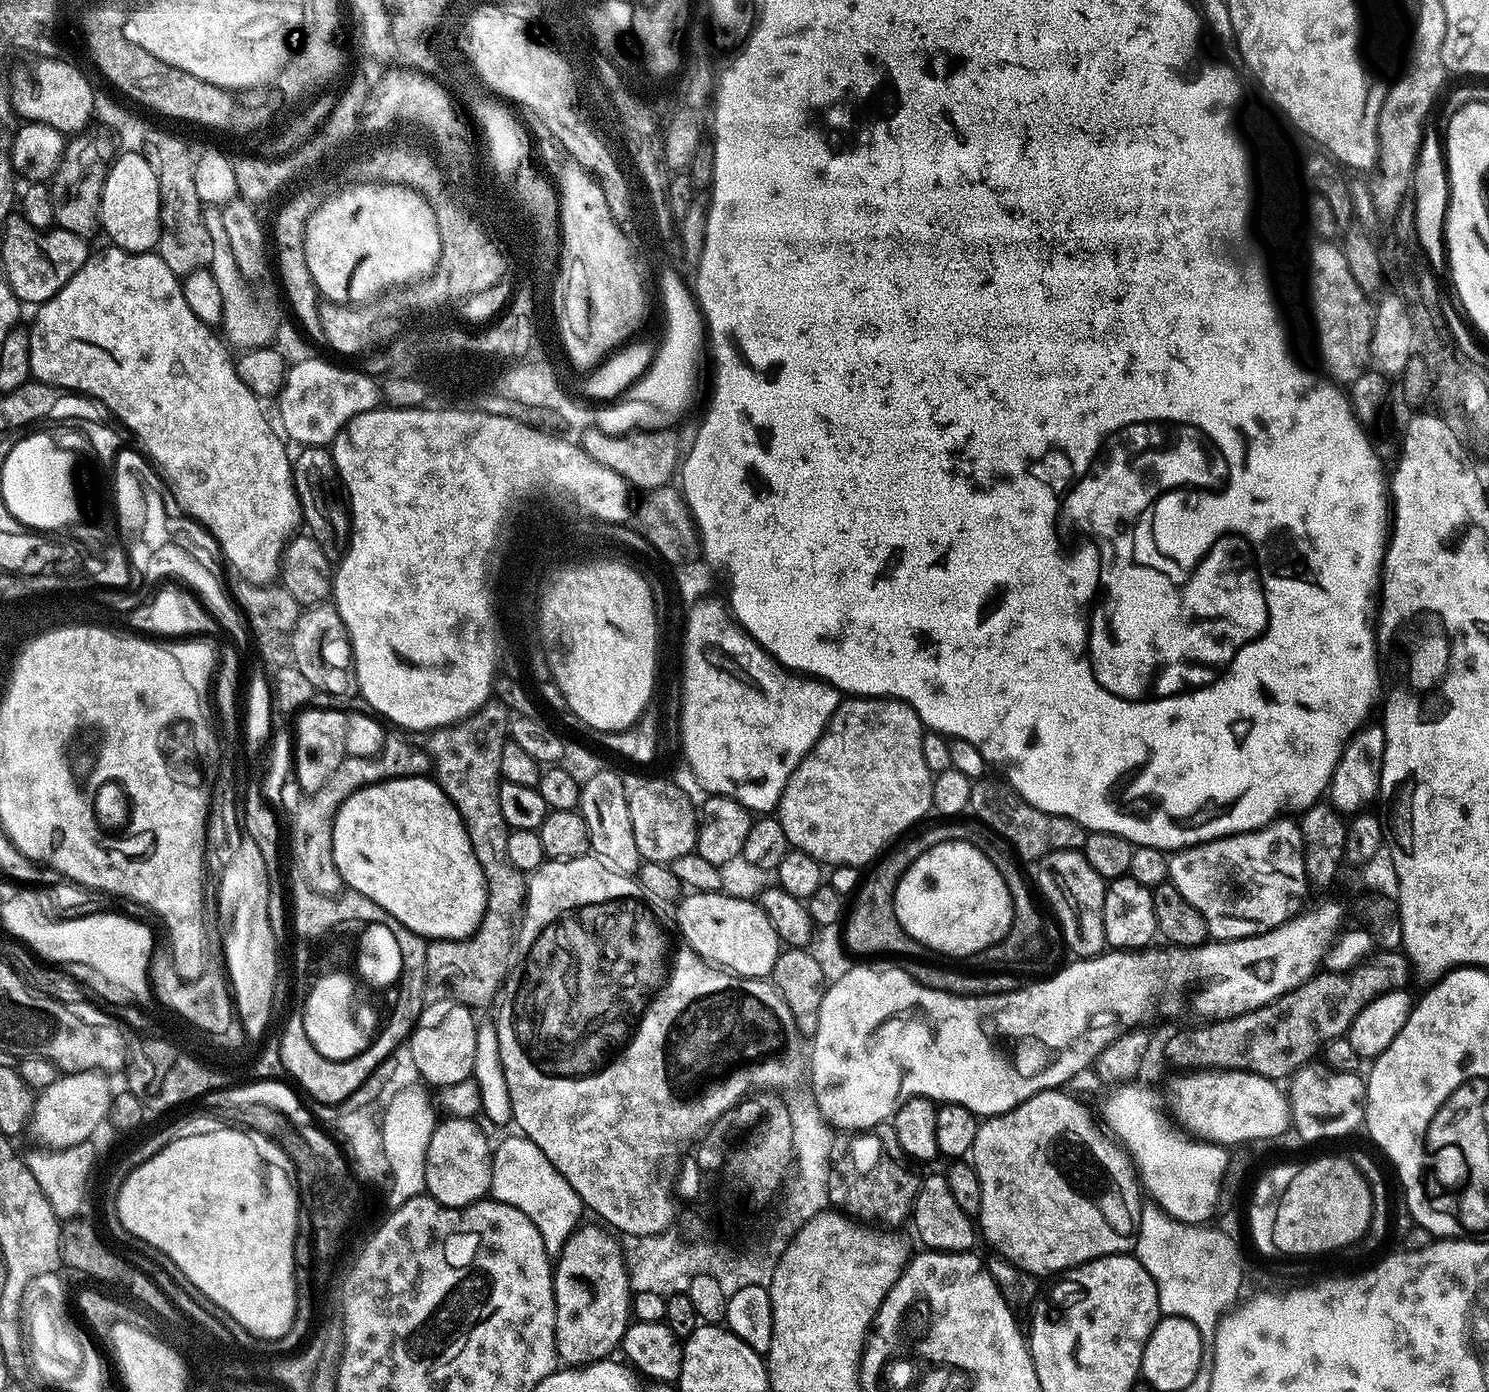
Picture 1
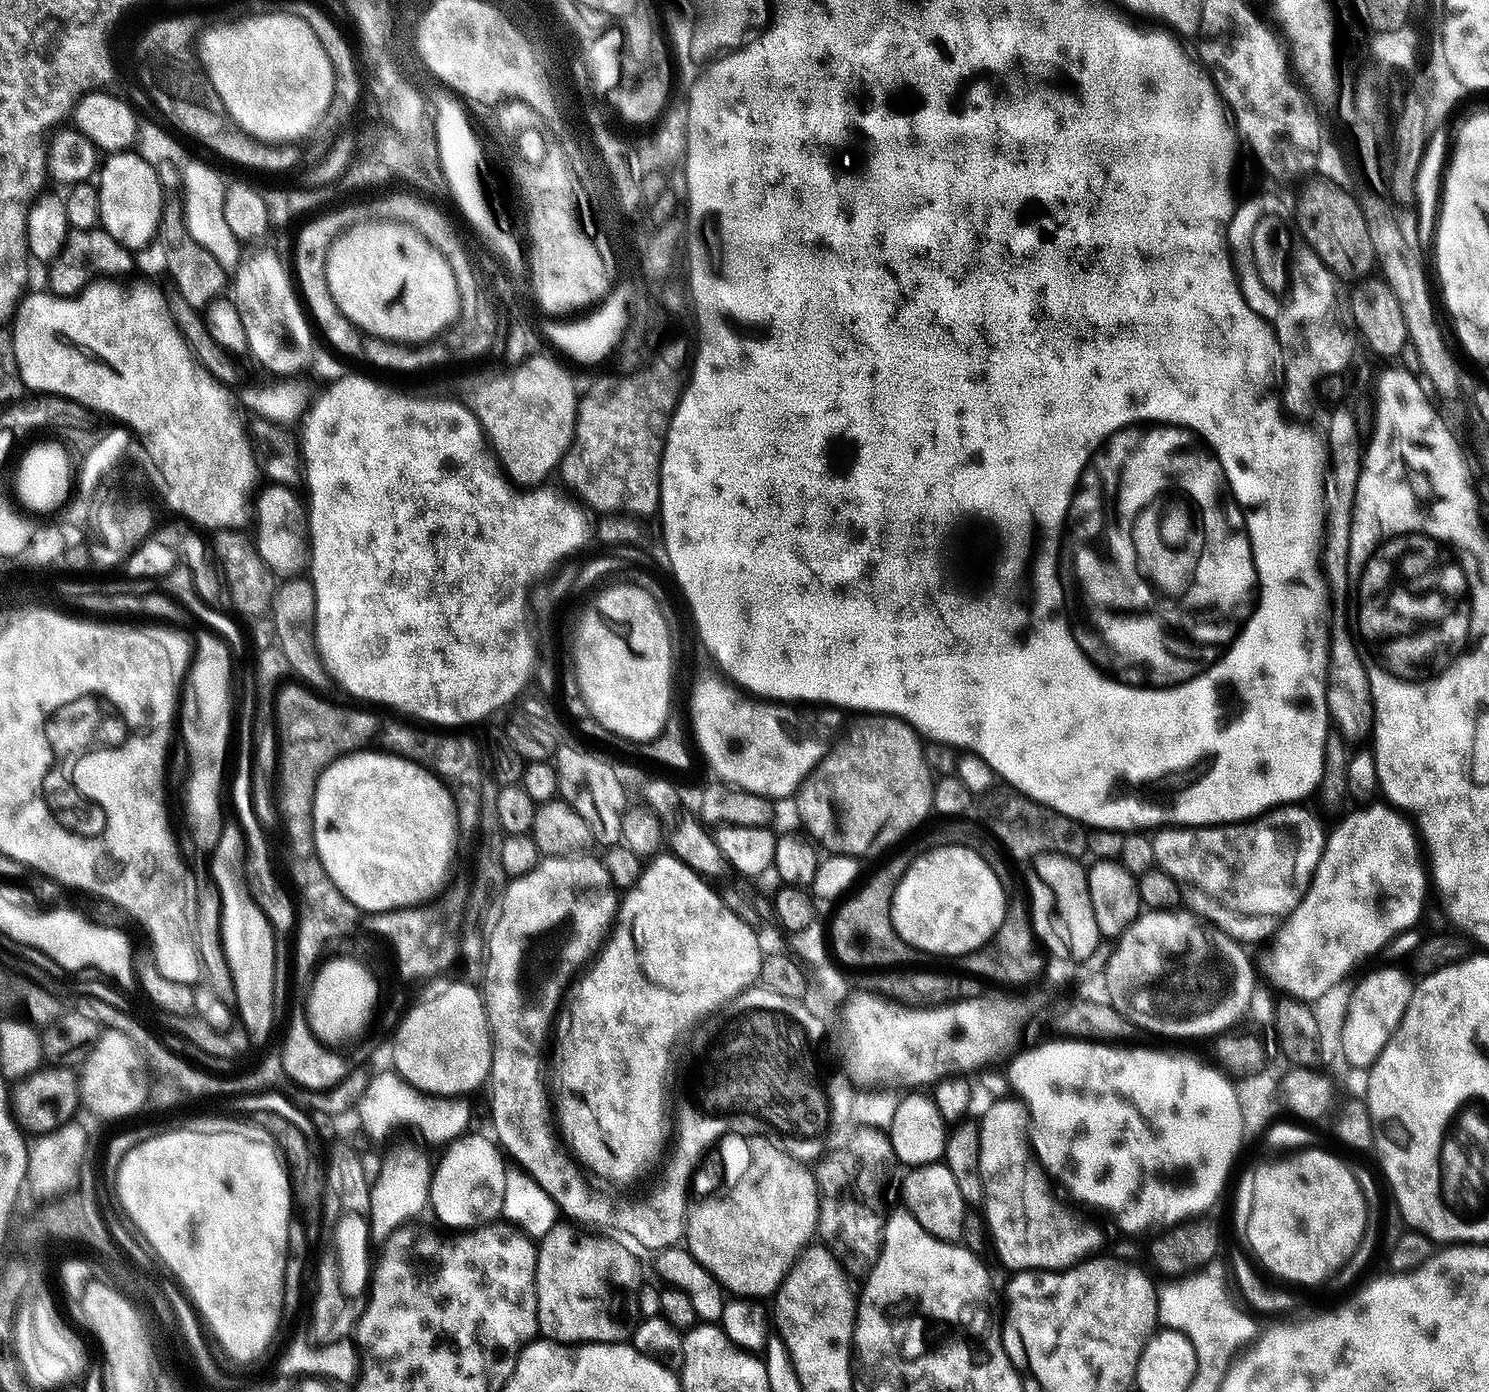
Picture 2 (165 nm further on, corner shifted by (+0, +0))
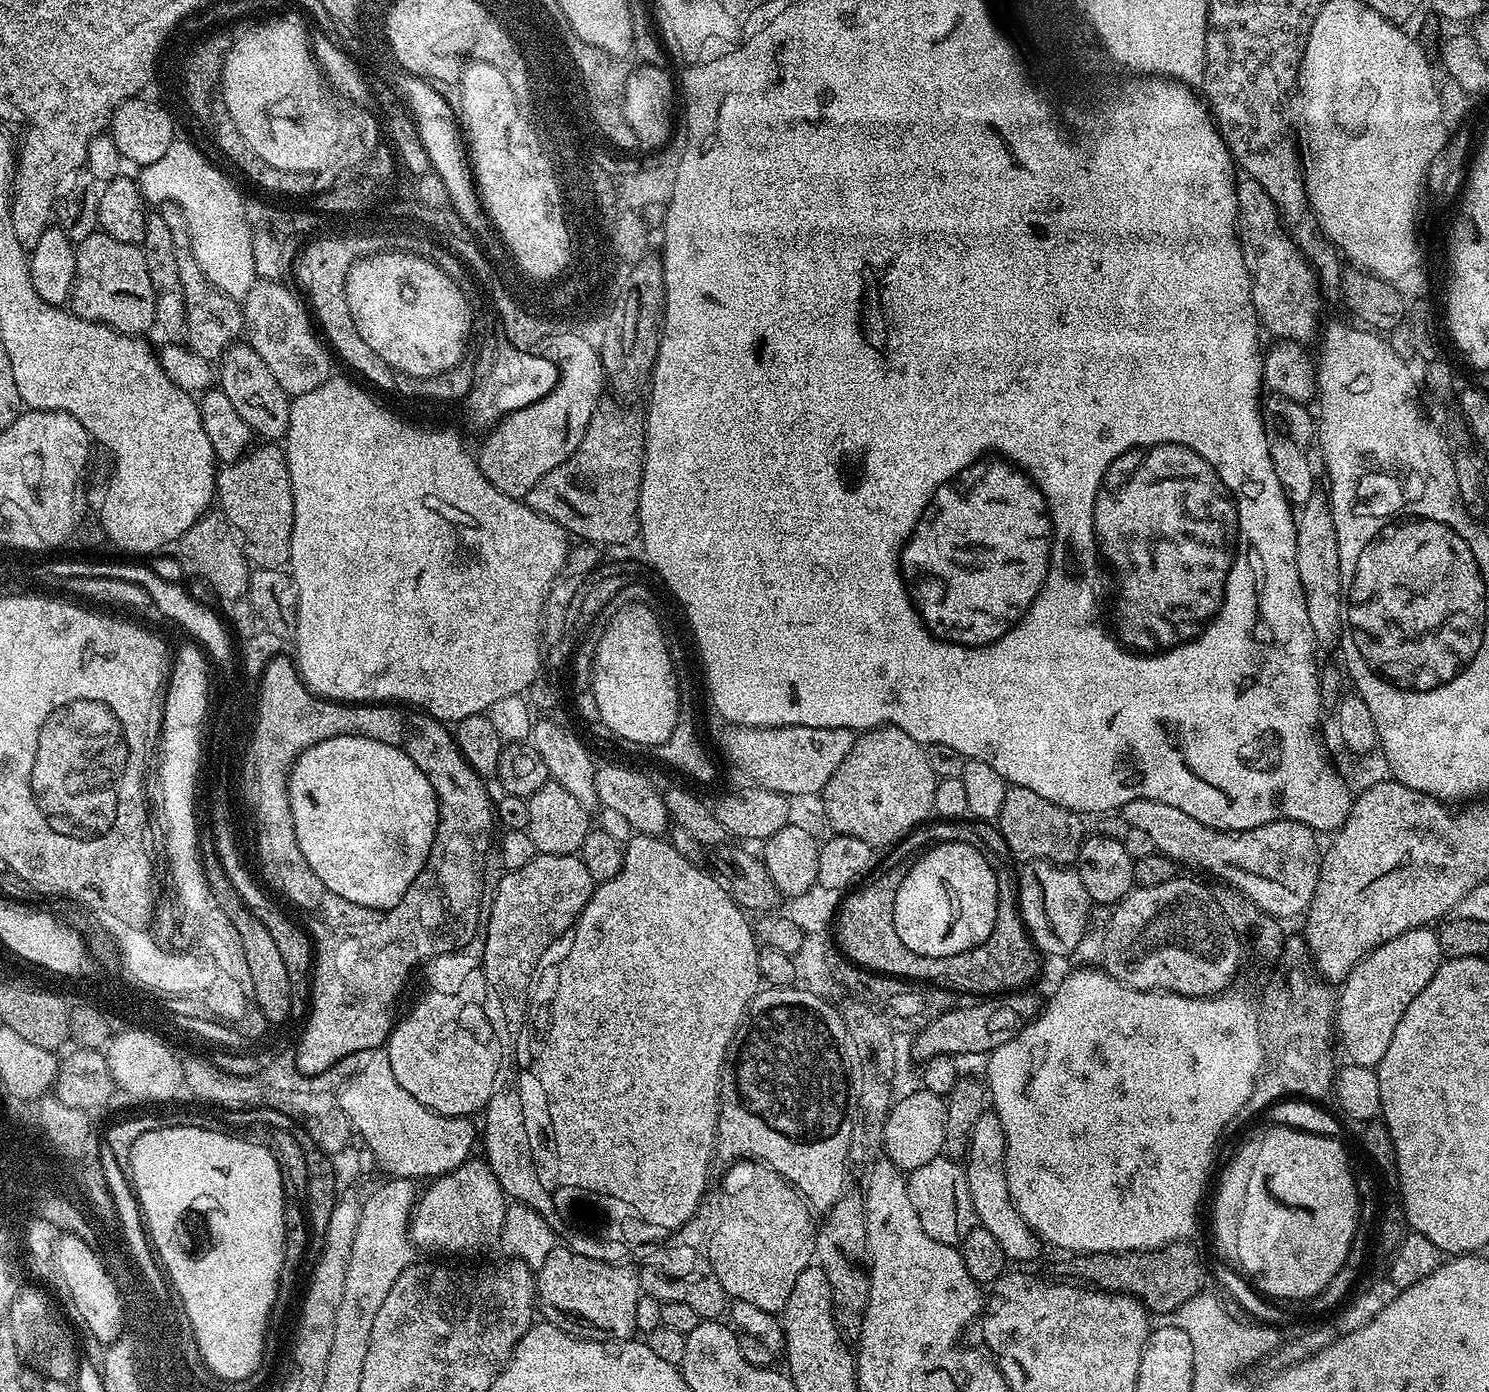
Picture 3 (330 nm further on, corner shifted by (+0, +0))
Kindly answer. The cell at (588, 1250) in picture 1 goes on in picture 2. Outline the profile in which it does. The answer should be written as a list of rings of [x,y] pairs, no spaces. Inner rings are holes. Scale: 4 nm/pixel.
[[[560,1220],[538,1240],[535,1292],[539,1335],[573,1346],[627,1341],[640,1320],[637,1291],[644,1278],[642,1268],[622,1243],[577,1228]]]

